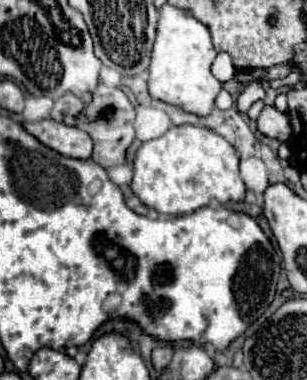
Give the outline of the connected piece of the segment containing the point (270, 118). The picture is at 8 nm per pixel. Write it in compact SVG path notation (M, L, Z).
M265 107L257 119L257 129L259 133L279 139L279 141L289 141L291 137L291 125L285 113L279 113L275 107Z

